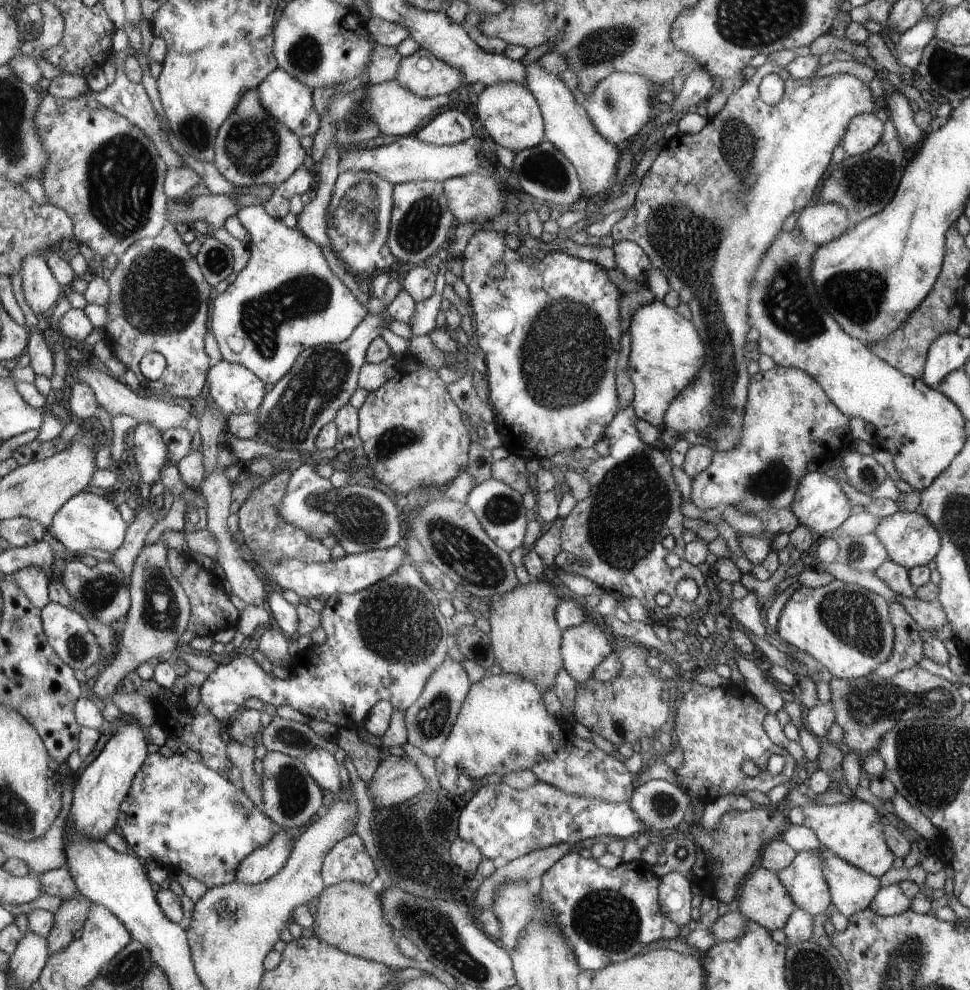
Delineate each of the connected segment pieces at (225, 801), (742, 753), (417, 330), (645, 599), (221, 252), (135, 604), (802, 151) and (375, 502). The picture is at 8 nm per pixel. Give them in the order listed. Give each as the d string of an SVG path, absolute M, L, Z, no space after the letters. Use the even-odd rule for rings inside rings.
M160 751L148 754L146 762L136 773L121 812L116 830L129 843L134 855L141 860L156 860L170 873L183 872L185 878L200 880L210 889L234 881L239 865L255 850L272 842L278 830L264 811L248 798L246 792L238 790L227 776L190 755L174 753L174 756L166 758Z
M694 683L692 688L678 699L677 707L673 714L673 730L678 735L678 744L683 752L683 764L680 768L674 768L674 778L680 790L684 790L686 794L692 792L690 796L696 796L702 804L714 802L727 794L746 795L750 790L768 794L774 786L788 783L794 776L794 770L799 769L798 765L794 764L794 758L788 754L788 750L776 746L764 732L763 720L768 710L746 688L734 684L709 687ZM772 754L784 758L784 768L780 774L770 774L766 769L766 763ZM746 760L755 762L761 768L758 776L748 776L742 772Z
M439 272L434 282L434 294L424 302L416 302L414 318L412 322L408 322L413 338L429 334L436 327L436 316L442 310L441 306L444 303L442 294L446 284L445 280L444 272Z
M635 407L624 408L616 413L615 420L608 425L606 440L608 440L609 451L604 457L593 460L589 466L582 471L582 476L590 482L590 496L577 502L574 509L562 518L562 544L561 548L568 554L574 554L575 563L568 564L563 569L574 574L580 574L589 578L598 584L604 592L615 596L617 600L623 598L636 598L640 600L652 614L654 620L660 620L661 624L666 624L666 618L672 614L678 614L682 618L688 619L691 614L706 604L708 600L708 588L702 572L696 568L696 565L689 563L684 558L684 515L680 511L680 504L683 498L680 498L678 484L672 476L672 465L668 458L664 456L665 452L650 446L640 434L636 422L639 418L636 416ZM666 536L673 536L675 546L667 549L662 545ZM674 554L680 559L678 566L668 566L666 556ZM691 578L698 586L698 597L692 602L685 602L677 595L676 587L683 579ZM658 592L666 592L671 598L667 607L659 607L654 601Z
M214 236L201 237L201 248L196 255L196 262L202 268L204 278L216 286L232 274L234 256L228 246L218 241Z
M167 528L153 545L144 546L136 556L130 577L131 607L123 629L119 629L119 649L113 662L99 672L90 683L90 691L100 708L112 701L115 686L120 684L128 672L134 672L144 662L157 663L172 654L179 646L181 636L187 631L191 604L181 584L174 578L167 560L168 547L164 533L174 531Z
M768 62L754 69L753 74L746 77L741 88L728 97L722 110L713 117L708 118L706 126L698 133L688 134L672 131L667 136L656 159L641 180L634 204L624 214L624 218L620 218L613 225L611 230L611 235L615 242L620 242L620 240L634 241L643 247L648 258L651 259L651 266L654 267L654 270L662 270L664 276L668 278L670 288L676 290L680 295L680 300L688 304L690 312L693 315L692 322L695 322L695 326L706 343L706 361L704 362L703 369L700 370L700 374L698 374L698 380L693 381L682 393L675 397L670 406L663 409L661 422L663 429L670 428L670 430L676 430L679 434L695 432L698 435L698 432L702 432L708 426L712 426L714 432L710 434L710 438L708 439L715 442L718 452L728 452L728 450L732 450L732 448L738 446L740 438L743 437L744 417L747 410L746 388L750 388L748 386L746 360L744 360L744 344L746 344L746 332L750 333L751 318L749 316L749 304L751 302L753 285L755 284L755 274L758 272L760 265L763 264L764 257L767 256L768 248L771 248L776 234L780 234L783 231L783 225L786 224L787 218L796 217L802 209L810 204L810 200L814 200L812 196L814 196L814 192L818 192L816 186L820 184L822 176L830 168L832 150L840 144L840 140L843 140L844 133L847 132L851 120L856 115L876 111L881 106L883 106L881 100L874 100L869 84L866 84L862 78L857 78L852 74L840 72L823 78L814 78L814 80L810 78L795 79L792 78L791 71L787 67L774 66L774 64ZM772 72L776 72L780 78L784 78L785 90L784 96L782 96L782 100L778 104L769 105L762 102L759 86L762 78L766 74L772 74Z
M306 463L292 472L287 496L279 508L284 522L307 531L316 540L334 536L347 555L398 545L404 536L402 513L401 503L392 501L380 490L361 485L336 488L330 479L318 476L315 465Z

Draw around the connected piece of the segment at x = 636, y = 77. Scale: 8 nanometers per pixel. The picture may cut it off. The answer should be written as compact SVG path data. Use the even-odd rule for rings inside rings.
M616 71L610 73L603 81L600 81L596 88L586 97L585 105L592 122L600 134L614 143L616 146L626 142L634 134L648 124L652 116L650 106L650 92L652 92L652 80L644 74L630 74L628 72Z

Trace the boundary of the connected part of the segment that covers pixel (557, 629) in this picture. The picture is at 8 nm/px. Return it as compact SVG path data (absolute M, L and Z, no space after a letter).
M532 579L527 584L518 583L512 592L488 601L490 610L485 615L491 626L492 650L502 673L522 676L535 682L544 692L556 686L556 677L563 669L564 630L555 615L560 599L550 584Z

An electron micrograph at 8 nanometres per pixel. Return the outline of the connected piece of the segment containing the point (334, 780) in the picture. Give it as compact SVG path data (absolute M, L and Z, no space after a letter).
M323 748L312 749L312 752L303 760L310 776L323 790L329 790L335 796L340 794L340 765L334 754Z

